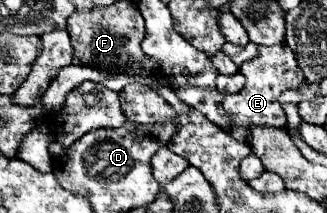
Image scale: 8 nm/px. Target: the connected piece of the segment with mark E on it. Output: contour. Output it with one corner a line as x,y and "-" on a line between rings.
287,44
259,46
259,56
245,62
239,70
243,72
247,82
237,94
227,94
225,102
223,102
223,108
225,108
227,116
233,120
233,128
229,130
229,134
239,142
247,142
249,136
251,136
249,124
285,128
287,118
285,118
285,112
279,104
279,96
285,90
299,88
299,84
305,82
305,76
301,72
301,68
297,66
297,60
295,60
291,48
287,48

